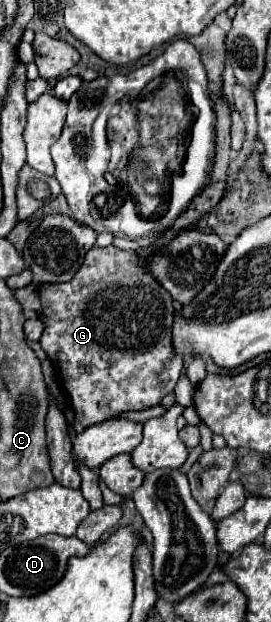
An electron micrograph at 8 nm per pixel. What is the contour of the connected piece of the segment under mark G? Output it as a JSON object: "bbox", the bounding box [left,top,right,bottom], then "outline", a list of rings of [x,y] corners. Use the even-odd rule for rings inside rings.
{"bbox":[39,94,231,432],"outline":[[[219,94],[217,106],[215,106],[215,156],[211,166],[211,178],[205,184],[205,188],[191,200],[187,210],[175,220],[175,224],[165,232],[165,236],[159,240],[157,246],[143,248],[139,252],[125,252],[115,246],[107,248],[91,248],[83,260],[83,266],[79,272],[63,284],[45,284],[39,290],[41,296],[41,320],[45,324],[45,332],[41,336],[41,346],[51,358],[57,376],[63,384],[63,390],[69,394],[73,410],[75,410],[75,432],[81,432],[81,428],[89,428],[89,424],[101,424],[109,418],[115,418],[121,412],[127,410],[145,410],[151,406],[157,406],[163,396],[173,392],[181,370],[183,370],[183,358],[173,354],[171,344],[171,326],[173,326],[173,298],[169,292],[153,280],[153,276],[143,268],[143,260],[147,254],[153,254],[161,246],[165,246],[169,240],[173,240],[183,228],[195,226],[195,222],[201,218],[201,214],[209,212],[219,204],[221,194],[225,194],[227,188],[227,168],[231,162],[231,138],[229,138],[229,108],[225,108],[225,100],[229,100],[225,94]]]}

